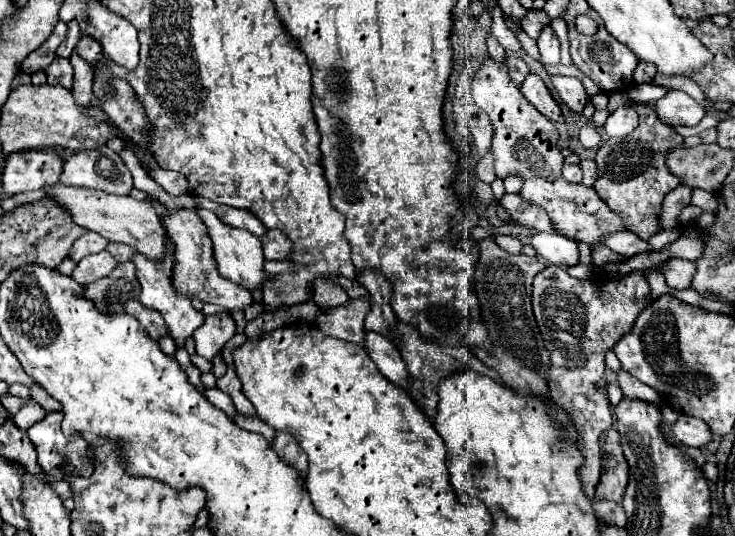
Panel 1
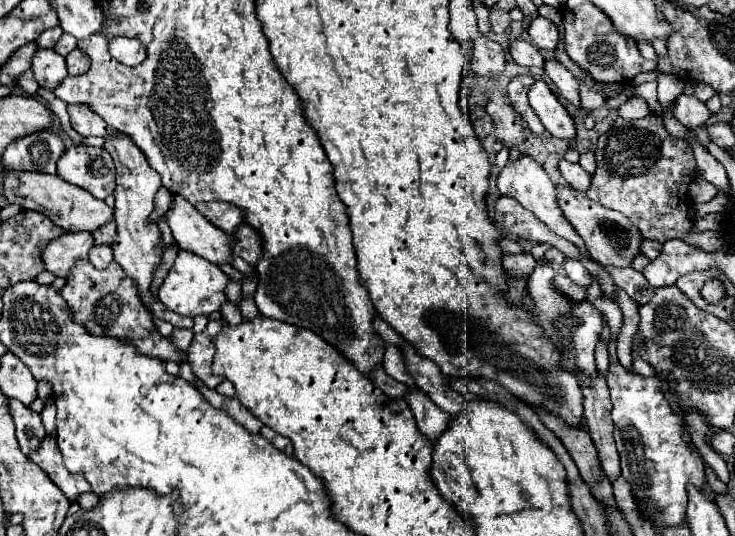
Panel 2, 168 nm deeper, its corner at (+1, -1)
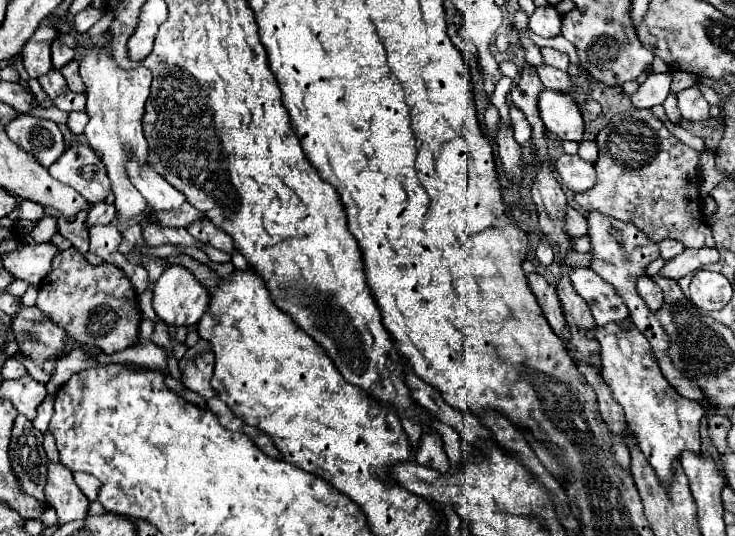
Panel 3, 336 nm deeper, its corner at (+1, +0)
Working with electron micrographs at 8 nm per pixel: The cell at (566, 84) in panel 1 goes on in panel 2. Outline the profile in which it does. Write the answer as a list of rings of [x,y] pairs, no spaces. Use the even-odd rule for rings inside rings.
[[[548,58],[546,64],[544,64],[544,70],[546,70],[548,78],[556,84],[560,96],[562,96],[566,102],[570,102],[570,104],[580,106],[580,96],[578,96],[580,84],[578,84],[578,80],[574,78],[574,74],[572,74],[570,70],[566,70],[556,58]]]

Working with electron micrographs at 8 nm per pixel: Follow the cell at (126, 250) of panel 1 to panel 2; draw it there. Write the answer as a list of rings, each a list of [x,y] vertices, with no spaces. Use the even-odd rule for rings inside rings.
[[[110,222],[110,224],[102,226],[102,228],[98,228],[98,230],[96,230],[96,232],[92,232],[92,234],[94,234],[94,240],[96,240],[96,244],[98,244],[98,246],[112,244],[112,242],[114,242],[114,238],[116,238],[114,222]]]

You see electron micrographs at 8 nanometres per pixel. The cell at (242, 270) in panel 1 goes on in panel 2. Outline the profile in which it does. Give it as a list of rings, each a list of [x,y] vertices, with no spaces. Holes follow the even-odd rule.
[[[174,196],[174,208],[168,216],[168,224],[180,248],[190,250],[214,264],[232,264],[232,236],[224,230],[216,230],[192,204],[182,196]]]

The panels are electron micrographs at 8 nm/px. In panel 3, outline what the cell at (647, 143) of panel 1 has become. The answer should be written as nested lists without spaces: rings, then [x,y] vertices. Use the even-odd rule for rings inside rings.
[[[632,109],[614,115],[610,123],[596,135],[600,155],[596,161],[598,183],[594,189],[574,195],[574,201],[582,211],[598,211],[602,215],[614,217],[624,223],[636,225],[650,241],[660,243],[662,239],[678,239],[686,247],[702,249],[714,247],[714,237],[710,227],[702,221],[702,197],[700,197],[700,177],[698,177],[698,153],[674,137],[666,125],[654,117],[650,109]]]

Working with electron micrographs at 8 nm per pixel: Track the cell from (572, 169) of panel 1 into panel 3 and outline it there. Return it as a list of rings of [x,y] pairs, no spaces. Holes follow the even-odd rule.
[[[562,155],[556,161],[556,171],[560,173],[564,185],[572,191],[572,193],[580,193],[580,191],[588,191],[596,185],[596,171],[594,165],[584,161],[580,155]]]

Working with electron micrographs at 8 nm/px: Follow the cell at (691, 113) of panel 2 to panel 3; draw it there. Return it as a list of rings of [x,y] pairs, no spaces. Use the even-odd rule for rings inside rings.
[[[696,85],[678,93],[678,109],[680,109],[682,117],[688,119],[688,121],[710,119],[710,105]]]

